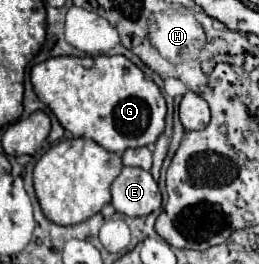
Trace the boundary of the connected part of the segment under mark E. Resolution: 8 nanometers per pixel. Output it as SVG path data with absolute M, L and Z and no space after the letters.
M122 168L112 182L112 206L124 216L148 216L162 204L162 194L150 172Z

